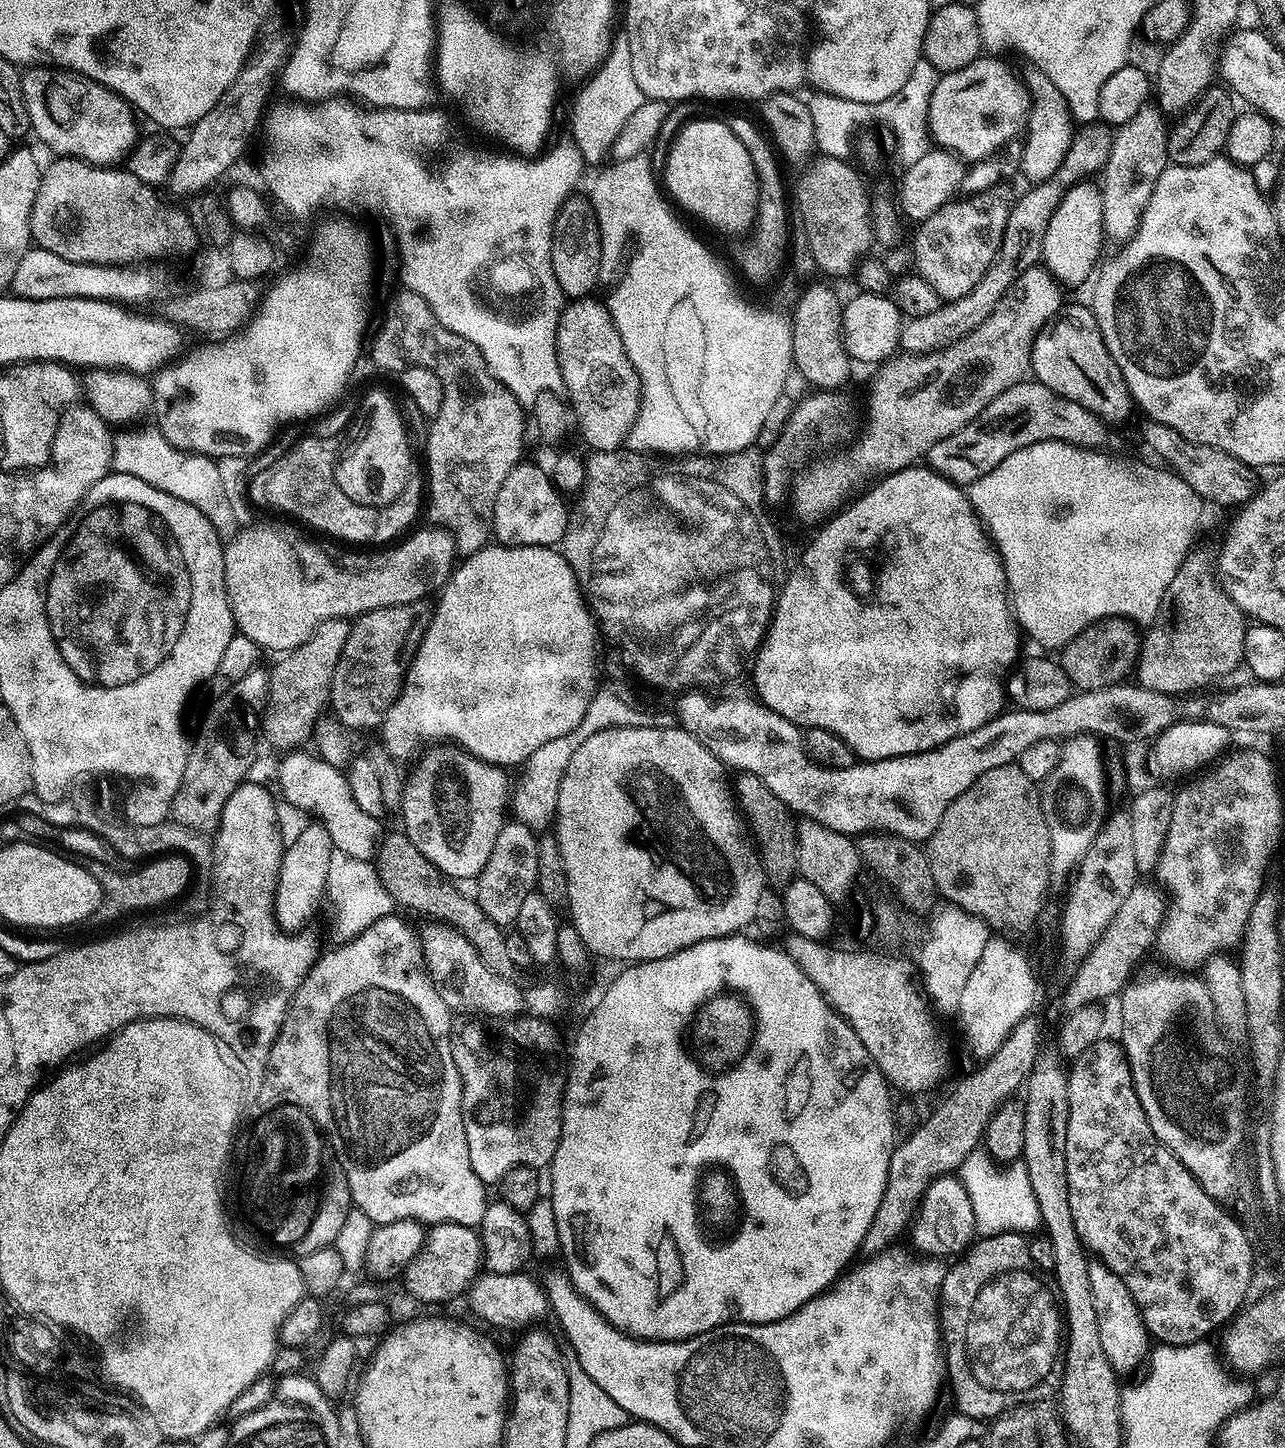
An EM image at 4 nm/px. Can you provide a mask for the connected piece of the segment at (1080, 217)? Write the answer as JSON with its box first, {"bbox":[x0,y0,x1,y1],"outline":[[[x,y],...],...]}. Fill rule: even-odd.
{"bbox":[1043,182,1106,285],"outline":[[[1096,182],[1076,184],[1062,198],[1062,202],[1058,202],[1058,210],[1054,210],[1054,218],[1050,218],[1046,226],[1043,267],[1052,272],[1063,285],[1084,284],[1088,275],[1090,280],[1097,271],[1101,263],[1100,251],[1103,250],[1104,244],[1106,245],[1106,237],[1102,222],[1100,185]]]}

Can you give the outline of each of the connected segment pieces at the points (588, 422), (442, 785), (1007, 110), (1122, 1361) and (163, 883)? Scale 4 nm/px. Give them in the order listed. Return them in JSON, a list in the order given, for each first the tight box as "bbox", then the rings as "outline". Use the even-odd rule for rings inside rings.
[{"bbox":[556,298,642,451],"outline":[[[596,298],[573,300],[560,316],[559,330],[556,335],[556,353],[560,362],[560,373],[563,374],[563,391],[568,392],[567,399],[573,400],[570,408],[576,411],[580,419],[578,424],[585,442],[591,451],[617,451],[628,439],[628,434],[640,417],[642,387],[638,370],[634,370],[634,362],[626,354],[626,346],[622,346],[622,338],[614,326],[612,316],[608,313],[607,303],[596,301]]]},{"bbox":[404,750,510,881],"outline":[[[456,750],[448,752],[441,760],[428,760],[410,782],[404,785],[404,835],[422,850],[422,854],[430,863],[453,881],[475,881],[490,859],[490,850],[494,850],[494,842],[506,823],[506,809],[510,804],[510,784],[503,767],[485,763],[468,753]]]},{"bbox":[928,58,1028,162],"outline":[[[981,58],[970,62],[970,66],[962,66],[962,70],[954,70],[953,72],[945,72],[937,79],[934,86],[934,94],[928,100],[928,134],[931,143],[935,145],[937,149],[950,152],[953,156],[959,158],[964,162],[975,162],[977,160],[984,160],[987,156],[999,153],[1000,147],[1003,146],[1007,140],[1012,140],[1016,136],[1016,131],[1023,129],[1028,122],[1028,91],[1024,88],[1023,81],[1016,75],[1012,74],[1011,70],[1000,61],[1000,58]]]},{"bbox":[1090,1258,1150,1374],"outline":[[[1092,1258],[1090,1268],[1090,1291],[1094,1294],[1094,1314],[1098,1314],[1098,1335],[1102,1338],[1102,1350],[1117,1374],[1132,1371],[1149,1355],[1150,1337],[1144,1319],[1126,1286],[1126,1282],[1114,1270],[1104,1265],[1103,1260]]]},{"bbox":[83,854,194,912],"outline":[[[183,854],[157,855],[141,863],[139,865],[141,868],[136,868],[133,872],[119,872],[118,869],[111,868],[109,864],[103,860],[91,858],[83,861],[86,871],[94,877],[100,889],[103,890],[107,903],[117,904],[128,912],[144,912],[147,908],[160,908],[171,900],[178,898],[180,900],[189,891],[194,880],[194,865]]]}]

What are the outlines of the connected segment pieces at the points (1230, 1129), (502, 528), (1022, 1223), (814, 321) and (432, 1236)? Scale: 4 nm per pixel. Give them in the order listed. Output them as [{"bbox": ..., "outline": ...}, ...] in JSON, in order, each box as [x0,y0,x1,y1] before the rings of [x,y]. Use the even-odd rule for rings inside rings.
[{"bbox":[1118,970,1250,1202],"outline":[[[1170,970],[1174,972],[1148,972],[1145,976],[1137,975],[1135,978],[1128,981],[1124,985],[1122,991],[1119,993],[1118,1001],[1120,1000],[1120,1036],[1118,1035],[1118,1043],[1121,1048],[1124,1049],[1124,1058],[1128,1062],[1128,1068],[1132,1072],[1132,1085],[1134,1090],[1138,1094],[1138,1102],[1142,1106],[1142,1110],[1146,1114],[1146,1118],[1150,1122],[1150,1130],[1154,1133],[1158,1139],[1160,1139],[1161,1144],[1165,1144],[1169,1150],[1174,1154],[1174,1158],[1178,1158],[1178,1162],[1182,1162],[1182,1166],[1186,1166],[1186,1170],[1192,1177],[1197,1180],[1202,1186],[1202,1190],[1206,1190],[1206,1194],[1210,1194],[1210,1198],[1217,1202],[1228,1202],[1228,1199],[1235,1194],[1236,1191],[1240,1188],[1240,1151],[1245,1151],[1246,1141],[1250,1136],[1250,1123],[1248,1124],[1248,1096],[1240,1088],[1235,1088],[1236,1084],[1236,1068],[1232,1065],[1232,1048],[1228,1045],[1229,1037],[1226,1035],[1223,1028],[1221,1028],[1220,1023],[1218,1022],[1218,1014],[1214,1010],[1214,1002],[1210,1002],[1210,990],[1206,990],[1203,979],[1196,974],[1185,974],[1180,970]]]},{"bbox":[492,462,570,548],"outline":[[[521,462],[510,470],[506,482],[502,482],[502,490],[498,490],[498,498],[494,502],[494,518],[492,519],[492,535],[495,543],[507,544],[510,548],[534,546],[550,548],[563,541],[568,529],[570,508],[564,505],[565,497],[559,488],[552,483],[552,477],[536,464]]]},{"bbox":[958,1147,1040,1236],"outline":[[[976,1147],[959,1166],[958,1179],[964,1183],[966,1194],[970,1194],[970,1206],[974,1206],[974,1218],[982,1221],[988,1229],[987,1235],[997,1236],[1003,1232],[1039,1233],[1040,1211],[1034,1198],[1034,1190],[1030,1190],[1030,1178],[1026,1174],[1026,1166],[1022,1162],[1009,1165],[1005,1170],[999,1170],[996,1162],[984,1151]],[[984,1208],[988,1213],[984,1216]]]},{"bbox":[790,284,850,390],"outline":[[[812,284],[808,289],[801,291],[795,297],[796,309],[790,312],[790,323],[792,326],[792,363],[795,371],[800,372],[800,376],[806,383],[812,384],[816,390],[836,390],[839,384],[844,384],[848,380],[848,364],[850,365],[850,357],[844,349],[844,337],[841,333],[842,318],[844,317],[844,309],[842,307],[842,299],[828,284]]]},{"bbox":[402,1224,486,1304],"outline":[[[433,1224],[427,1233],[424,1249],[402,1273],[408,1292],[424,1304],[444,1304],[465,1295],[476,1283],[486,1257],[476,1228],[461,1224]]]}]

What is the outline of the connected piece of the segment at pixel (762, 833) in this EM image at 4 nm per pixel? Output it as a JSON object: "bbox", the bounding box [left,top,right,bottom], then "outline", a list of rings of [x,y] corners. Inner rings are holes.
{"bbox":[734,772,798,890],"outline":[[[741,772],[734,780],[734,799],[740,809],[740,815],[750,825],[755,847],[760,854],[760,865],[764,871],[765,881],[776,890],[785,888],[798,876],[798,854],[796,853],[797,821],[788,807],[758,778],[749,772]],[[737,779],[737,780],[736,780]],[[752,823],[752,824],[751,824]],[[756,835],[756,836],[755,836]]]}

